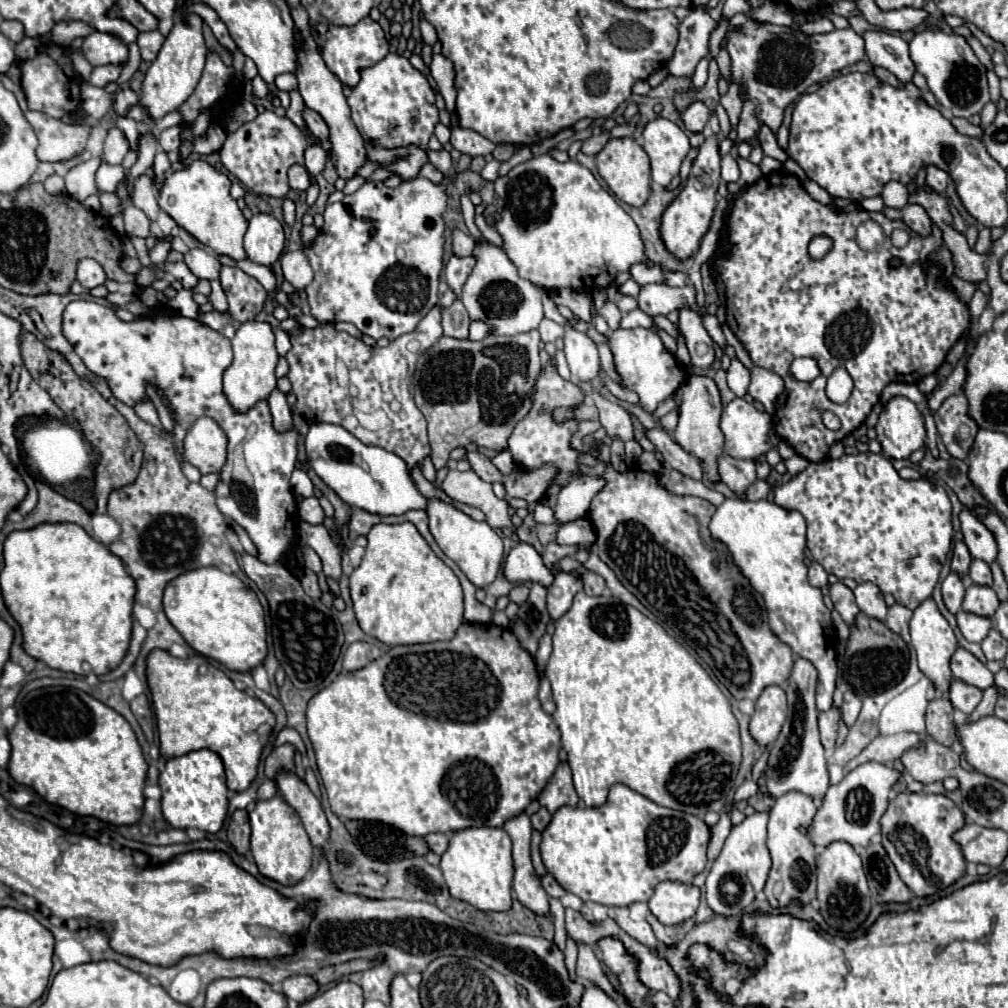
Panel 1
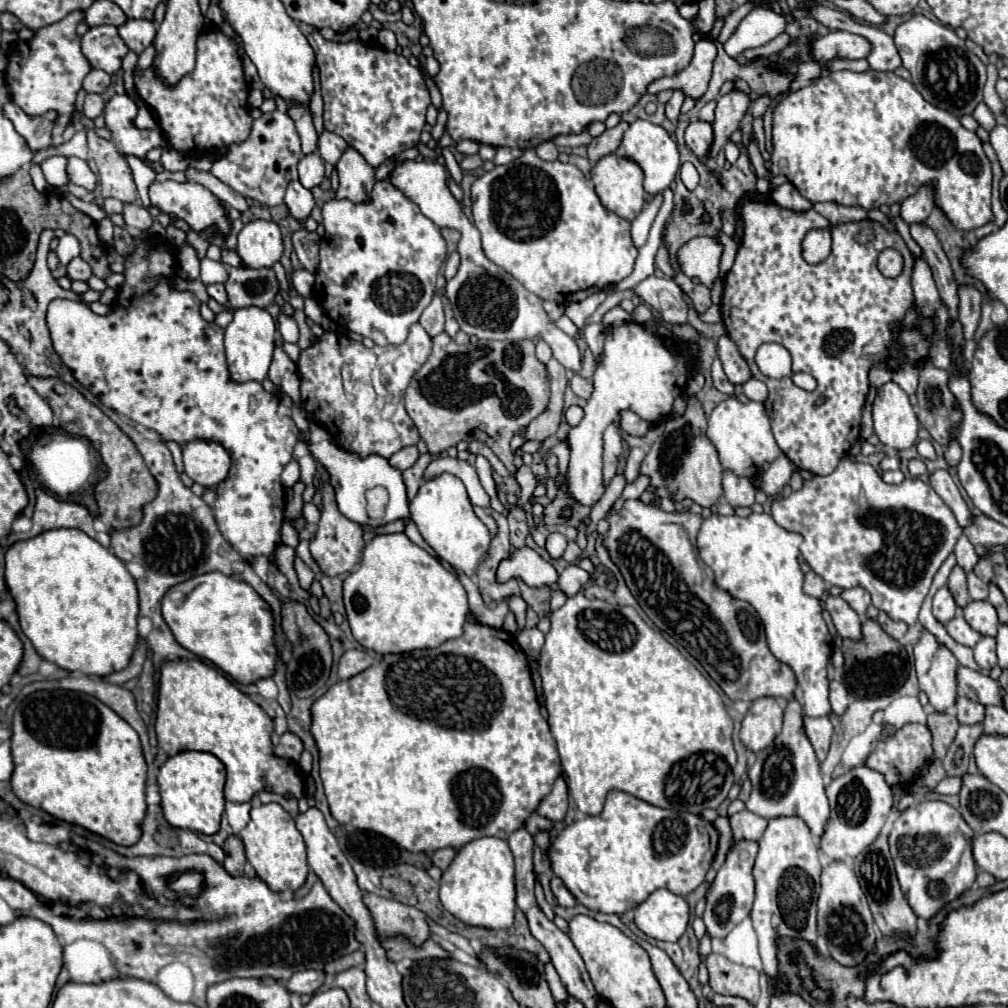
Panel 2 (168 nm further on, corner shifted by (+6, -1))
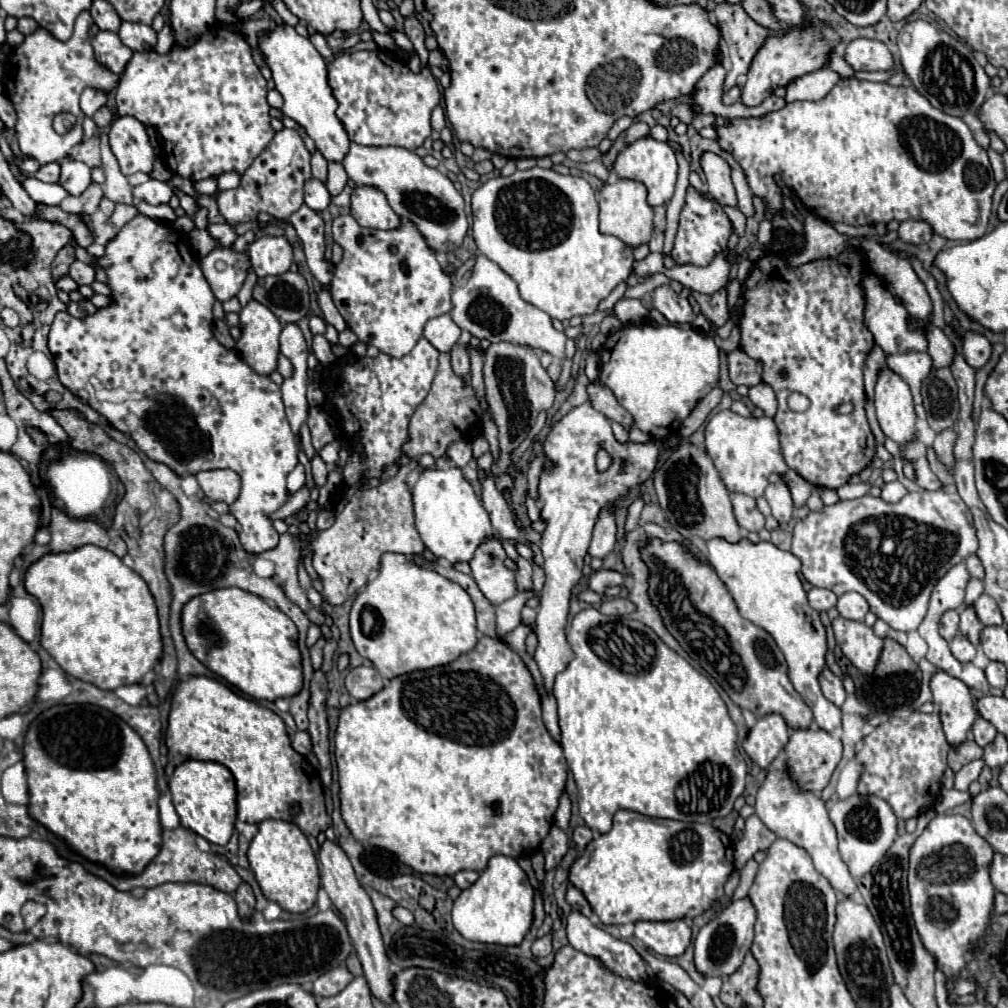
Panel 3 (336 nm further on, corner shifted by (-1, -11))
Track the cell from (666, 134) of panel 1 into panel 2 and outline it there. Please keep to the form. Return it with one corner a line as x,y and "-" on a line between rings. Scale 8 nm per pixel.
636,120
634,124
630,124
630,128
628,128
628,132
624,134
624,140
622,140
622,152
626,154
626,158
634,160
642,168
644,190
648,194
656,194
656,192
666,190
680,170
678,144
670,138
670,134
666,132
664,126
654,124
650,120

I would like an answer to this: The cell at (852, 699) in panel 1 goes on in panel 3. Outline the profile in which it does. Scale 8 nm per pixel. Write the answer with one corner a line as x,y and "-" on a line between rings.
827,668
821,670
821,674
819,674
819,684
821,684
821,690
823,690
823,694
825,694
827,700
831,700
831,702
837,704
837,706
843,706
843,702
845,702
843,682
841,682
831,670
827,670

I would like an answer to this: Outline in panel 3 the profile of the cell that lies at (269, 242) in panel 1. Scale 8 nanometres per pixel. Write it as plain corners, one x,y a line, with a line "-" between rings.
265,236
249,246
249,258
259,278
269,274
283,274
293,262
293,250
287,238

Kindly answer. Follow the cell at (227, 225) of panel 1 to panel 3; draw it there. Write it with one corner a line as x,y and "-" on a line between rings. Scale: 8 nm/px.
149,178
147,182
133,188
133,196
137,200
147,200
149,204
167,204
173,190
167,182
159,182
155,178

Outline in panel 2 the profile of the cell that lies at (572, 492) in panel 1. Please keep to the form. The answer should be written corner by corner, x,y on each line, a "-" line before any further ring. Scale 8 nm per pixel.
626,322
606,330
604,354
592,378
594,392
584,406
584,420
580,420
580,424
576,424
576,428
572,428
568,434
570,464
566,488
574,502
592,506
606,490
602,478
602,432
612,420
616,420
618,412
632,410
650,424
666,420
674,398
684,394
688,376
688,356
670,350
652,330
646,330
636,322

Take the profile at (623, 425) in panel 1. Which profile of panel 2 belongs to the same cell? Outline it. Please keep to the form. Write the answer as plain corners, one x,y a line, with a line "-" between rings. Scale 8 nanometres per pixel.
616,420
604,430
604,484
608,484
610,478
616,474
620,454
622,454
622,434
620,422

